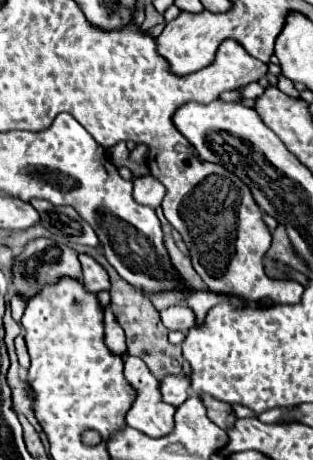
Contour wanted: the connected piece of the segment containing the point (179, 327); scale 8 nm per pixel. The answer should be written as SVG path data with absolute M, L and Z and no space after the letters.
M167 307L161 311L161 321L167 329L185 333L197 323L197 317L189 307Z

